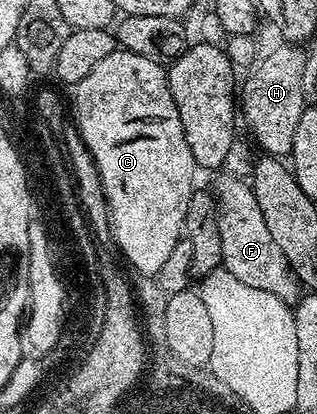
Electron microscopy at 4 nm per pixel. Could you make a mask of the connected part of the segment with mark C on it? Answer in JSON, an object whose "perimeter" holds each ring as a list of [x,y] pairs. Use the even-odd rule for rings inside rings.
{"perimeter":[[[118,48],[100,64],[95,64],[95,68],[91,68],[91,72],[72,87],[71,94],[81,142],[101,177],[112,241],[117,250],[121,249],[122,256],[138,270],[138,275],[156,276],[167,256],[171,256],[171,248],[182,241],[187,200],[191,200],[195,189],[191,148],[187,148],[187,136],[183,136],[183,120],[179,120],[179,108],[175,108],[171,96],[166,67],[147,56]]]}

